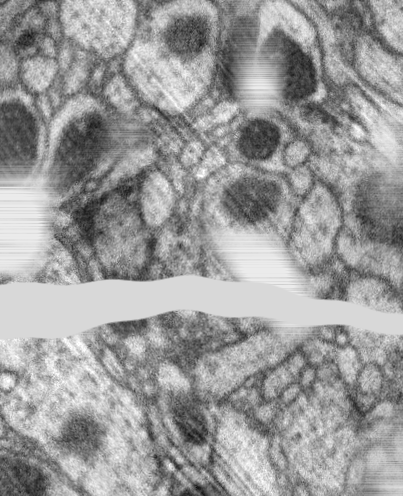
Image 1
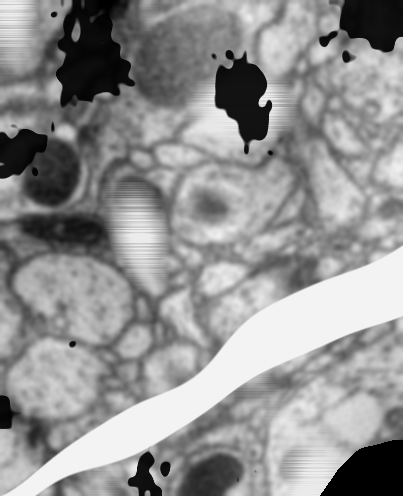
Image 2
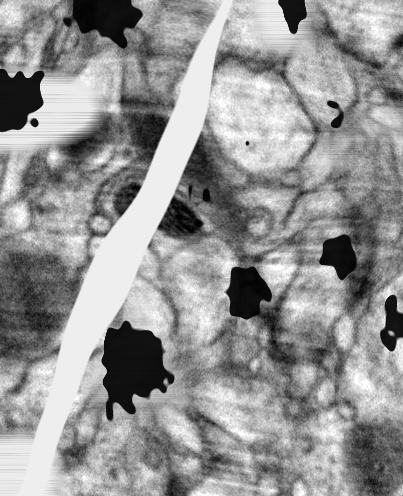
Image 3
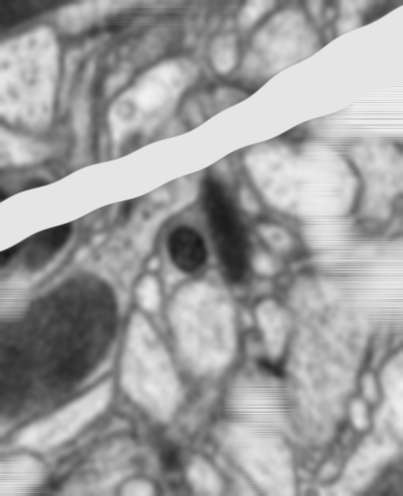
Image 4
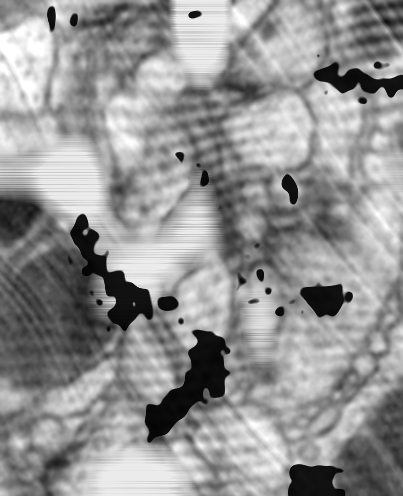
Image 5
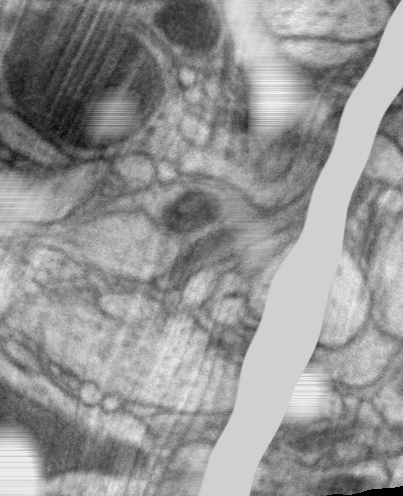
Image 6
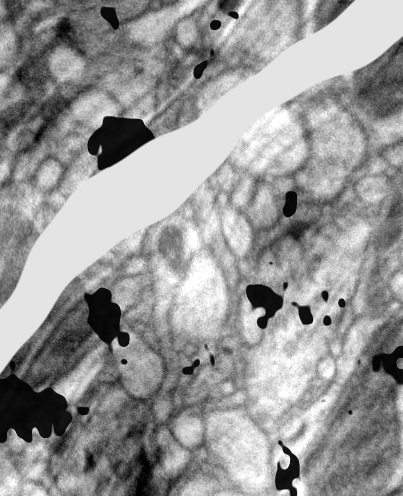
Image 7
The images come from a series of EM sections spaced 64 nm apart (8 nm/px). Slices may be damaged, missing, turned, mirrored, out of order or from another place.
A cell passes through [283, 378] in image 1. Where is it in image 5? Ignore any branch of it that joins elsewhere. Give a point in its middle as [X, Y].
[182, 459]

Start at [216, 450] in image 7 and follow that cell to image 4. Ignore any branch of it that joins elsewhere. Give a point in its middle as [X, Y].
[268, 458]

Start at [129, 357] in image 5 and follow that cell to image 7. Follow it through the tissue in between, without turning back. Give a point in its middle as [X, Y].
[140, 370]

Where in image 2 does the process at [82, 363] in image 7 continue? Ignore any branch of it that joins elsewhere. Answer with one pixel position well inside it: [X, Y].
[280, 45]

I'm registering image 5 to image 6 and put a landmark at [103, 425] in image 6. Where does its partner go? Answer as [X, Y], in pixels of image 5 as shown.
[399, 357]

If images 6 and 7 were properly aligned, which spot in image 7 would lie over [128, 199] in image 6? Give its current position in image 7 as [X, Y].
[159, 301]

